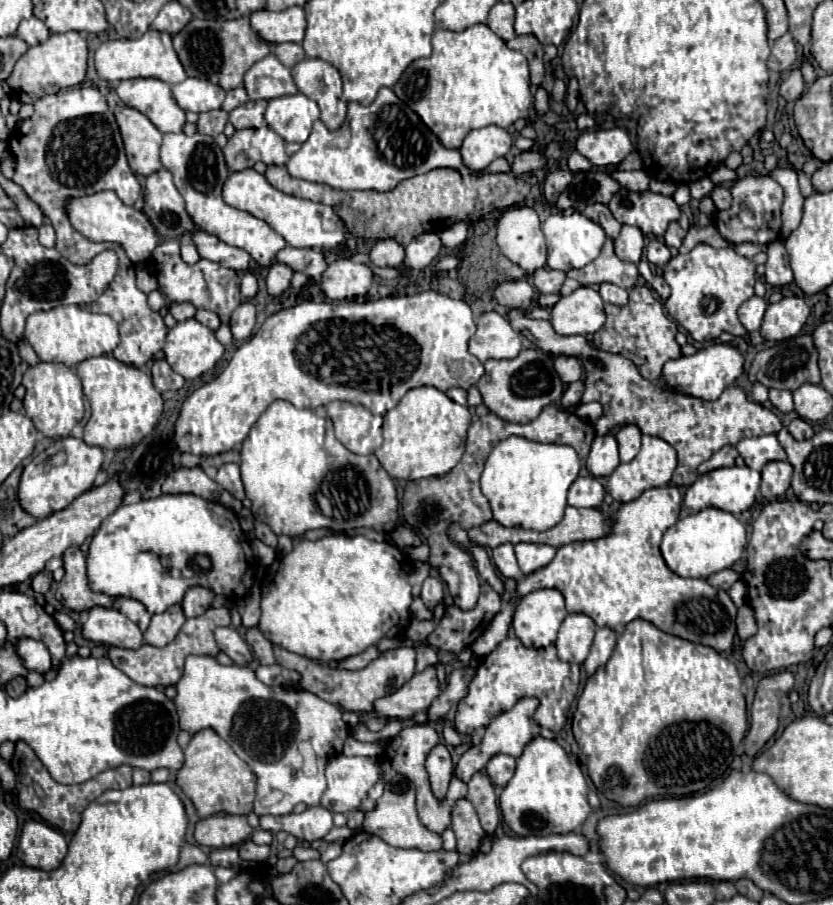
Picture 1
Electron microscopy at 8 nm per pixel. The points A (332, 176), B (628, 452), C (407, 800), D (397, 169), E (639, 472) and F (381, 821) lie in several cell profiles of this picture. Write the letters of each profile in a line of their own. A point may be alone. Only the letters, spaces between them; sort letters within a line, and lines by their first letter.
A D
B
C F
E

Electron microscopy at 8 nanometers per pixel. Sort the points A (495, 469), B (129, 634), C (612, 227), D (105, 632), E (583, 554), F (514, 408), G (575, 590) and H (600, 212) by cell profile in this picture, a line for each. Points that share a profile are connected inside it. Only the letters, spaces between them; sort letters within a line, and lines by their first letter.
A
B D
C H
E G
F

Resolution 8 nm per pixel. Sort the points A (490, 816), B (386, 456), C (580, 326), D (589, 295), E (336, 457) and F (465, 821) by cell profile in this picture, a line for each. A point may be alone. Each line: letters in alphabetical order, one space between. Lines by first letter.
A
B
C D
E
F

